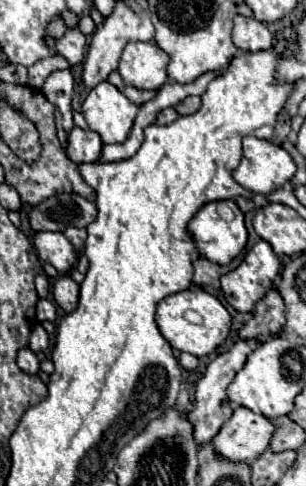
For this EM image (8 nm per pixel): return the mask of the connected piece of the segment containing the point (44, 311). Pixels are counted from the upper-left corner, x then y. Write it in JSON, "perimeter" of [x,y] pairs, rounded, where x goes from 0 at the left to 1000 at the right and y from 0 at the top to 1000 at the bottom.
{"perimeter":[[[131,615],[118,628],[118,652],[124,660],[176,660],[183,656],[183,632],[157,615]]]}

